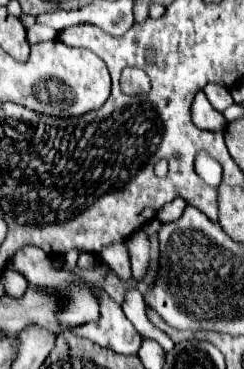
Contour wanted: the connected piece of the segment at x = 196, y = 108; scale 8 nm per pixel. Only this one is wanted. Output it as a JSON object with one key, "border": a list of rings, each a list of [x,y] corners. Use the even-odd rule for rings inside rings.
{"border":[[[199,91],[195,95],[193,107],[191,107],[191,115],[193,115],[193,123],[199,129],[207,129],[207,131],[223,131],[225,129],[223,115],[211,107],[211,103],[207,101],[203,91]]]}

